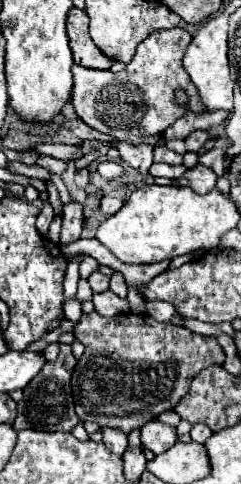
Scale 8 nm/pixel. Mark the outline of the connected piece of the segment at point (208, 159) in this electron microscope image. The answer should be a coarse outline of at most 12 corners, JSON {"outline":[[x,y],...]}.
{"outline":[[212,148],[200,156],[200,164],[224,176],[224,150]]}

